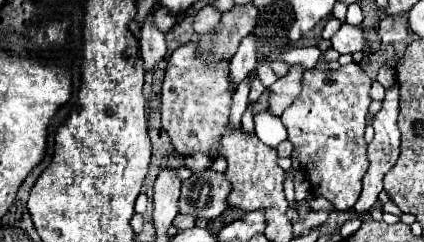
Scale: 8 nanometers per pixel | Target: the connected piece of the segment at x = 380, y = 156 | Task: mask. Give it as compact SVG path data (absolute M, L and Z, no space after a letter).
M393 82L391 88L385 90L385 100L381 102L381 110L375 114L373 118L373 128L375 128L375 138L373 142L369 144L369 150L367 150L367 158L371 162L365 178L363 178L363 192L359 196L359 200L355 202L355 206L349 210L349 212L343 212L343 218L347 216L357 216L357 214L363 214L367 210L371 210L375 204L377 204L377 196L379 192L383 190L383 176L391 170L391 166L395 166L397 158L399 158L399 140L401 140L401 132L399 132L399 126L397 126L397 114L399 114L399 84Z

